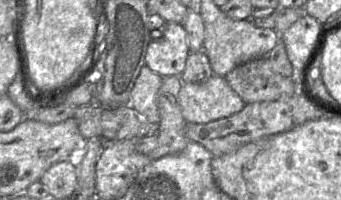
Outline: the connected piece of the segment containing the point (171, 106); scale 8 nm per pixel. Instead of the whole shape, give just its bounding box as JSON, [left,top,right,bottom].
[147,76,192,161]

